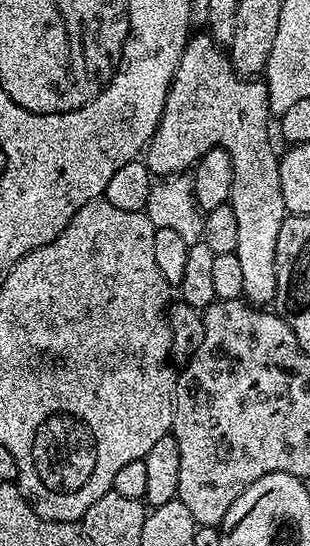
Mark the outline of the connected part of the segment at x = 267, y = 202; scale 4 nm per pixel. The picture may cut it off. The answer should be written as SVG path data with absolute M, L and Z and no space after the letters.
M200 31L189 36L182 59L178 59L160 122L146 146L148 170L160 179L191 170L211 149L225 149L230 155L234 163L230 204L238 215L235 255L242 267L243 300L257 307L271 306L276 299L278 231L282 231L286 216L280 157L268 134L268 117L267 84L236 73L227 52L207 32Z

